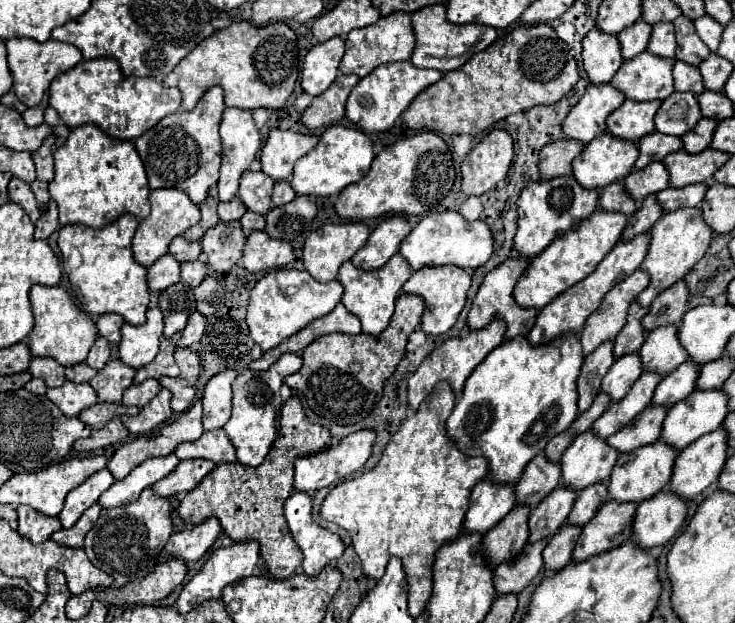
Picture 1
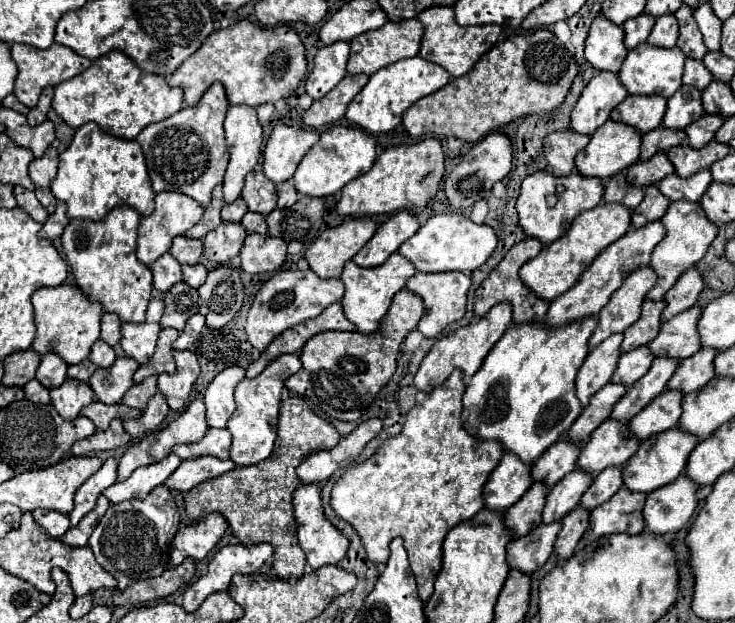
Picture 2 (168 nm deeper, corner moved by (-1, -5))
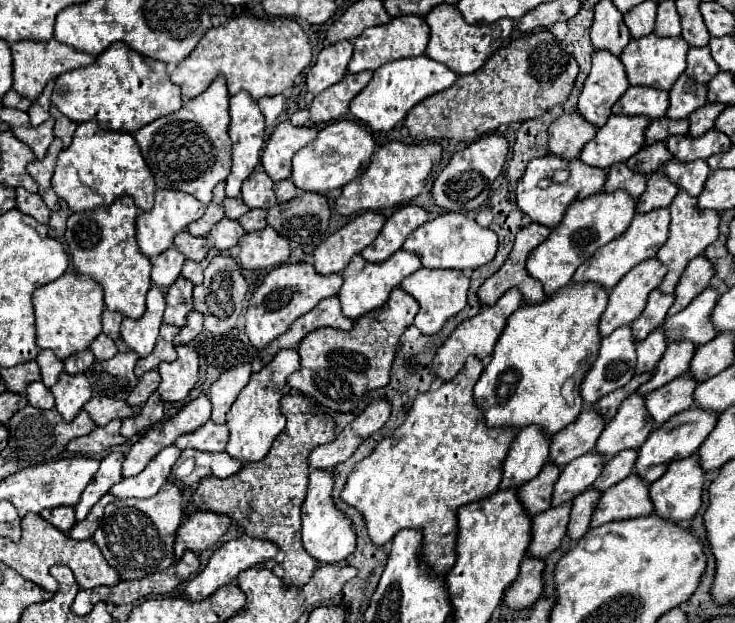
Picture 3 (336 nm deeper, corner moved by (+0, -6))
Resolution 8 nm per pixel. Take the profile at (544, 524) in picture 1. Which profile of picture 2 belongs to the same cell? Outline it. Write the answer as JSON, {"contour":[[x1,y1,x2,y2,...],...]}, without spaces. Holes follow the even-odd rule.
{"contour":[[571,471,569,475,565,475,565,479,561,479,561,483,557,483,557,487,553,487,553,491,549,491,545,507,543,507,543,525,561,521,569,511,573,511,579,505,579,499,583,497,583,493,589,489,591,479,589,475,585,475,585,471]]}

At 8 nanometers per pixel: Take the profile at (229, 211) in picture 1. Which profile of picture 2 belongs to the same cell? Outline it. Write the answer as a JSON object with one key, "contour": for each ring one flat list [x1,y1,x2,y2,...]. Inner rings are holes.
{"contour":[[237,199,237,201,229,203,229,205,223,205,223,209,221,209,221,219,223,219,225,223,239,223,245,213,247,213,245,201,243,201,243,199]]}

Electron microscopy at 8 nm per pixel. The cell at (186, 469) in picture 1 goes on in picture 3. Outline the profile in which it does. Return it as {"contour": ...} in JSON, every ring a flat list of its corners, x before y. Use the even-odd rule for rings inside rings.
{"contour":[[184,450,172,471,173,478,188,486,198,484,206,476,228,478,242,468,242,462,228,456,228,452,200,452]]}

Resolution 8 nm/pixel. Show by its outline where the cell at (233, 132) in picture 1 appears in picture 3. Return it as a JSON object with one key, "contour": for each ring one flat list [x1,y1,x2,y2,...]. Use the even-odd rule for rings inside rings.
{"contour":[[238,92,234,96,230,96,230,138,232,138,232,172,226,180,226,196,228,198,238,198,240,196,240,188,242,182,254,172,254,168,260,162,260,152,264,146,264,116,256,104,256,100,252,100,252,96,248,96,248,92]]}

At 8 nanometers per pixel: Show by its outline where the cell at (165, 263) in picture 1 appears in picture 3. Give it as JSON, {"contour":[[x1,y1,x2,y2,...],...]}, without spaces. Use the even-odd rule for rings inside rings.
{"contour":[[170,246,166,252,152,258,152,282,158,288,166,290,180,276,182,264,184,264,184,254,180,254,174,246]]}

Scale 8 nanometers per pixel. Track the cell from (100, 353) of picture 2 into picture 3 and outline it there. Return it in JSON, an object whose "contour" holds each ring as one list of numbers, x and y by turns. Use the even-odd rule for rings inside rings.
{"contour":[[100,334,100,336,90,344,90,350,92,350,92,354,94,354,98,360,108,360,108,358,112,358,112,356,118,352,114,340,108,338,106,334]]}

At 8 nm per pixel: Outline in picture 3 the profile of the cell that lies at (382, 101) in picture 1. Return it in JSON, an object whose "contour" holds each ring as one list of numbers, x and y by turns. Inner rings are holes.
{"contour":[[426,54,418,58,388,62,374,72,374,78,370,80,370,84,350,102,350,112,372,130,386,132,386,130,392,130,398,122,402,122,410,108,414,108,424,98,440,90,446,90,448,86,454,84,454,80,456,80,456,74,448,66,428,58]]}

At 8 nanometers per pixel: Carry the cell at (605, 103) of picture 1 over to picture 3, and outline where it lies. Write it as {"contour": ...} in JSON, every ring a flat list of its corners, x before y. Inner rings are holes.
{"contour":[[596,50,592,54,592,70,578,98,578,112,594,126,604,126,612,114,612,104,628,86,620,58,608,50]]}

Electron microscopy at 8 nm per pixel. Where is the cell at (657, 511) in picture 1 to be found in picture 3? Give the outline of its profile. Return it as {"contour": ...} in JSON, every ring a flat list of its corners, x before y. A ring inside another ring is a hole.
{"contour":[[692,454,684,460,676,460,668,466,668,472,656,484,650,484,650,496,654,502,654,512,666,520,672,522,682,522,690,520,702,506,702,492,704,492,704,482,706,482,706,472,700,468,698,454]]}

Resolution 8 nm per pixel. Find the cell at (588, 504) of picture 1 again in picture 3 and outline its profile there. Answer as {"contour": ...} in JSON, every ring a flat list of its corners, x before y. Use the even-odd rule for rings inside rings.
{"contour":[[624,450,620,454,616,454,614,458,610,458,602,470,602,474,594,480,592,488,596,490,606,490,614,484,618,484,620,480,624,480,632,470,634,470,634,462,636,462,638,452,636,450]]}

